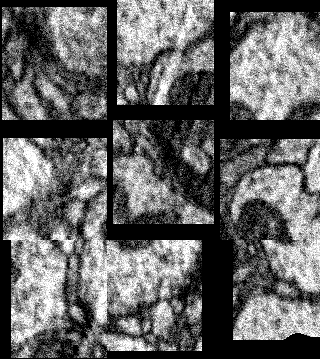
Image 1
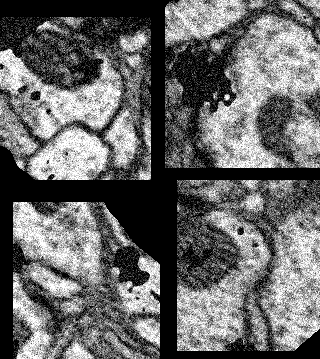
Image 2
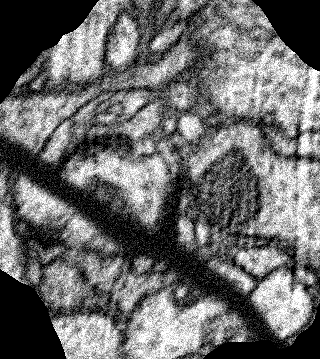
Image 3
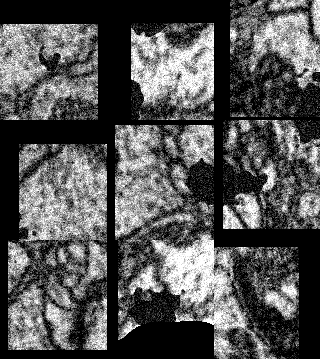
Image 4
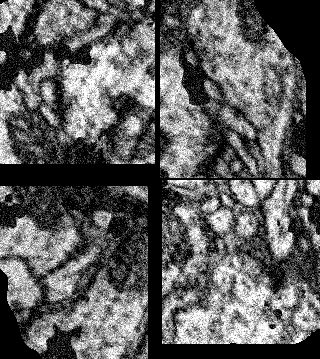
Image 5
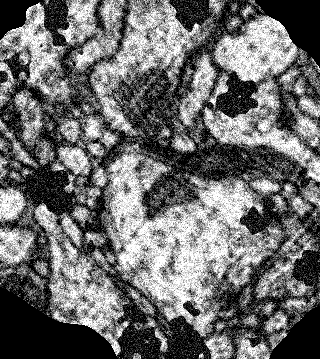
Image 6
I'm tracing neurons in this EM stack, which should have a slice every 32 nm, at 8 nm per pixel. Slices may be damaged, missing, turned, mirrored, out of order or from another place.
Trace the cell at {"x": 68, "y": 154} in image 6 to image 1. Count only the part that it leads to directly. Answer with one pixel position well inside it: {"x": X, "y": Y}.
{"x": 117, "y": 138}

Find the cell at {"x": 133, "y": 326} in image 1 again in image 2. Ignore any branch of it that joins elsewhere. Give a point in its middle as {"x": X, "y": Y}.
{"x": 220, "y": 45}

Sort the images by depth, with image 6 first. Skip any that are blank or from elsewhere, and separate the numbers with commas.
6, 5, 3, 4, 2, 1

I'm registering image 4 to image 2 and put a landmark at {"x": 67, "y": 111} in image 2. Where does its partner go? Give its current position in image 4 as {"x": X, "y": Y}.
{"x": 308, "y": 51}

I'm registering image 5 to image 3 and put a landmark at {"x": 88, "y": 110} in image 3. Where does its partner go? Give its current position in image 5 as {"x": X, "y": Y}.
{"x": 254, "y": 153}

